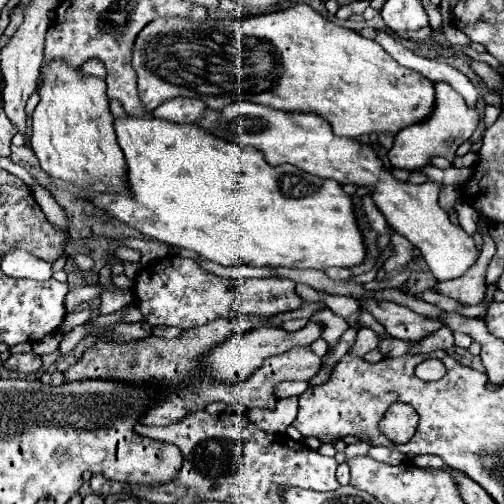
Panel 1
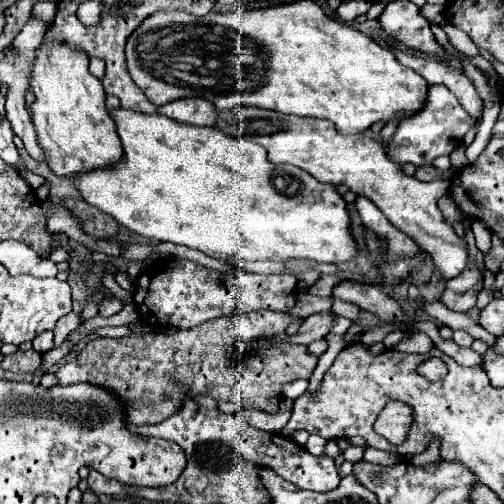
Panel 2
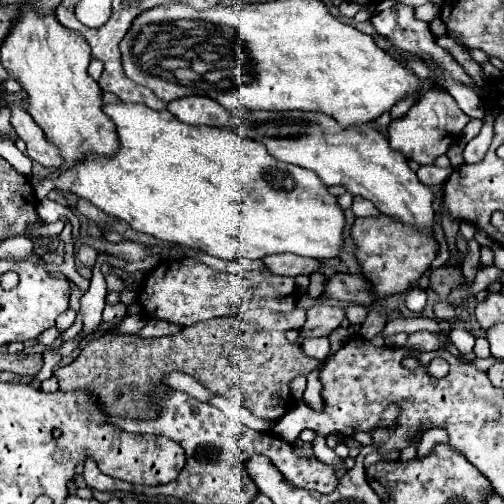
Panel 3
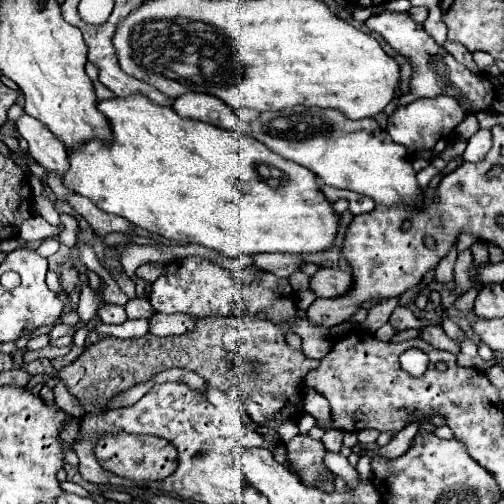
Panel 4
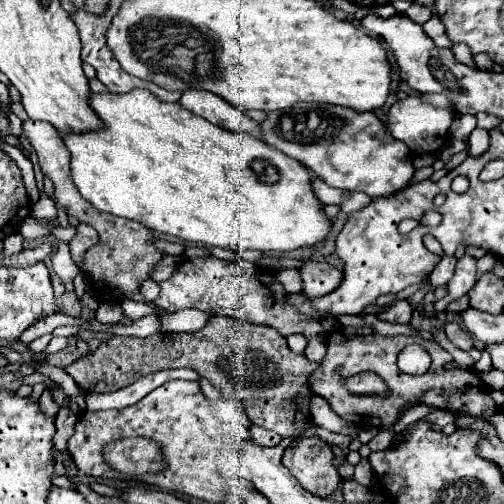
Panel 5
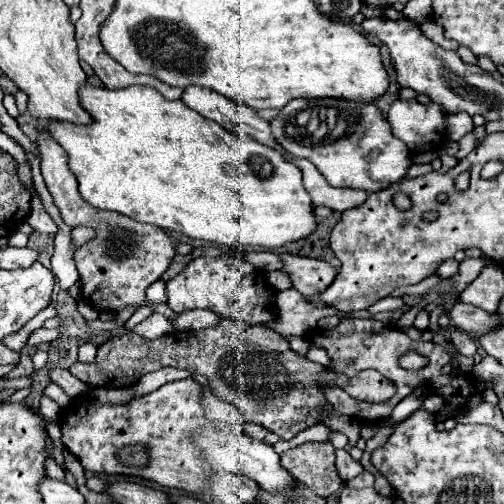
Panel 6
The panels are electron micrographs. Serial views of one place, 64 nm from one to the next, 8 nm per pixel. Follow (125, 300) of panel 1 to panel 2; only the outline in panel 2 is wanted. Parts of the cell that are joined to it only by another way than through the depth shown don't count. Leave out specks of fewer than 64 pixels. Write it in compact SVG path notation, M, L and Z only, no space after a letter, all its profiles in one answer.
M104 298L102 304L100 304L100 314L102 316L114 316L114 314L118 314L122 310L122 306L124 304L118 298Z

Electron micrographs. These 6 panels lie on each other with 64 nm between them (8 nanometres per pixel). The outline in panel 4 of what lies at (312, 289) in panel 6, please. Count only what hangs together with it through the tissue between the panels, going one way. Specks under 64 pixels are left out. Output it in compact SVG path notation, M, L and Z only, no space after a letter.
M320 266L316 274L310 276L310 290L318 298L340 296L346 292L346 288L350 288L350 284L352 284L350 272L342 272L342 270L328 268L328 266Z

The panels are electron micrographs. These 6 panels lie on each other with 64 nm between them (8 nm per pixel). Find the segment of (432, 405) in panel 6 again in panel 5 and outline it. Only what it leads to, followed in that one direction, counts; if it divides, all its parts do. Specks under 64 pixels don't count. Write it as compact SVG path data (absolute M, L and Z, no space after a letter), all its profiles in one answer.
M424 404L411 407L404 416L392 427L393 433L400 433L405 430L410 424L413 424L417 420L424 418L426 415L436 411L436 408L429 407Z

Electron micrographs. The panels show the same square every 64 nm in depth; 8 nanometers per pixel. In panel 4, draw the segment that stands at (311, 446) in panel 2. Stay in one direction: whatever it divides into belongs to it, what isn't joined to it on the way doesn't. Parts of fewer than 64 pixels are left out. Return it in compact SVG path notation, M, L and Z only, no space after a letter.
M326 452L326 466L338 474L340 478L344 478L346 486L350 492L354 492L354 488L360 484L360 478L358 478L358 472L354 466L350 466L348 458L342 454L332 454L332 452Z

